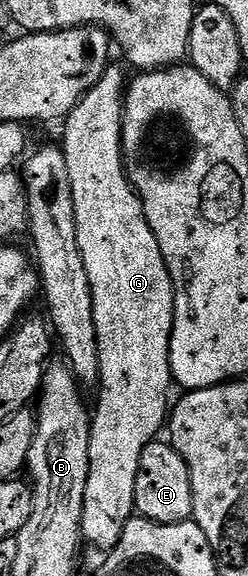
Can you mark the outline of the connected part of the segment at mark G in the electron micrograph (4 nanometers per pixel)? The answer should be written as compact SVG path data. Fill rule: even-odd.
M110 64L103 72L101 79L86 90L79 100L77 107L64 119L65 142L63 149L67 160L68 172L71 176L71 188L75 200L75 224L79 236L79 252L83 252L83 264L87 267L87 276L91 280L91 296L93 297L93 311L95 312L95 332L99 340L99 389L97 394L97 410L92 411L89 423L89 471L87 472L87 492L83 492L83 516L81 517L81 536L86 543L89 542L100 552L114 550L123 536L123 528L135 514L135 476L139 476L139 460L143 460L143 448L147 448L158 437L157 434L166 429L167 419L171 413L171 398L169 402L169 389L174 389L173 369L169 359L169 345L173 335L173 313L175 312L175 296L173 295L173 278L165 263L159 240L151 228L145 215L145 206L141 203L141 195L133 187L129 178L129 171L125 169L125 151L121 149L121 133L125 127L125 92L127 77L117 64Z

